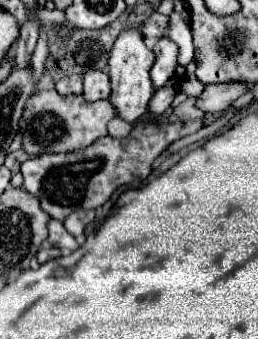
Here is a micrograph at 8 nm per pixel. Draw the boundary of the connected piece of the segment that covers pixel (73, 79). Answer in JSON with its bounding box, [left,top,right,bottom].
[55,75,83,95]

